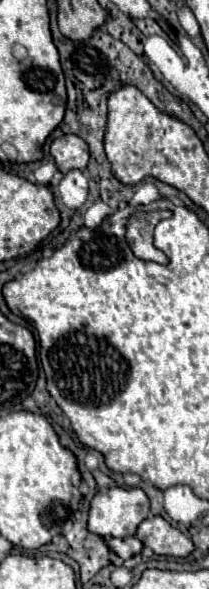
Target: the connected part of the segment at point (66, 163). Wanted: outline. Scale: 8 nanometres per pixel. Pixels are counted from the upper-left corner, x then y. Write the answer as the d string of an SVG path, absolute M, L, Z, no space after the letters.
M63 135L59 139L53 139L51 157L55 159L61 173L67 173L71 169L85 169L89 163L89 147L77 135Z

